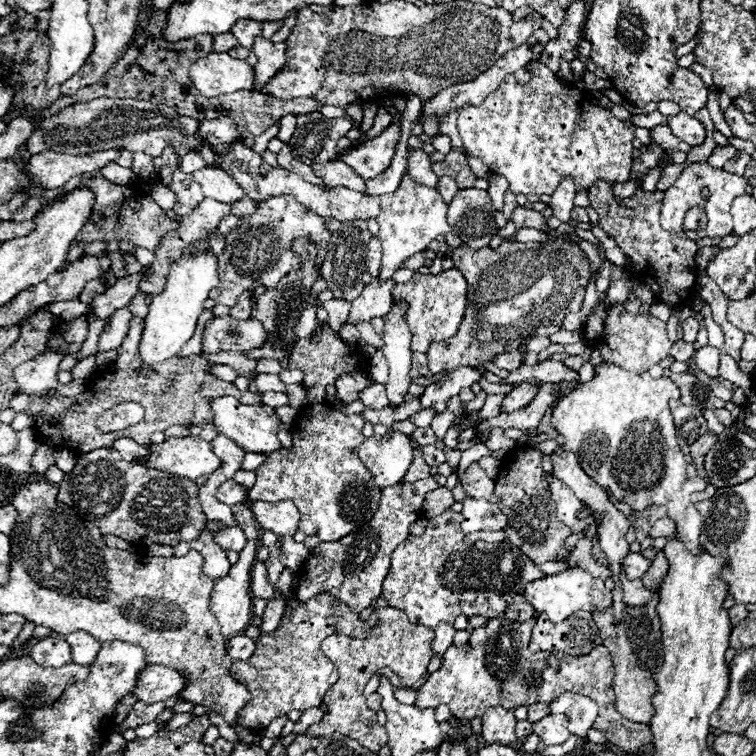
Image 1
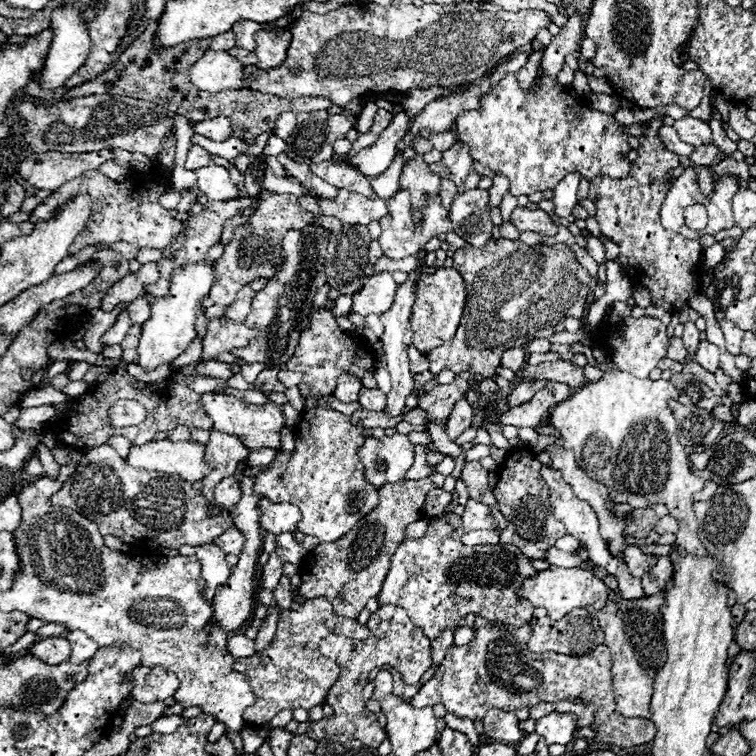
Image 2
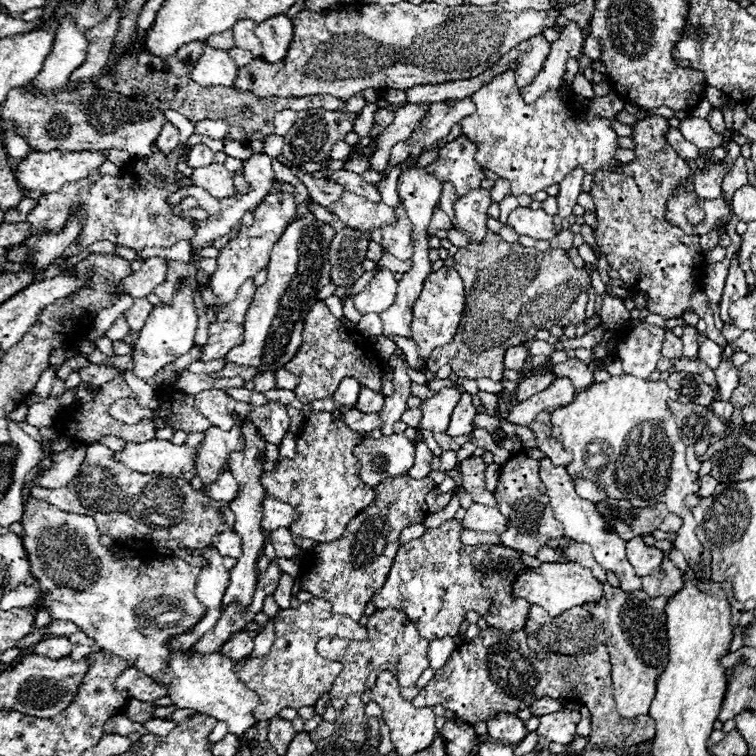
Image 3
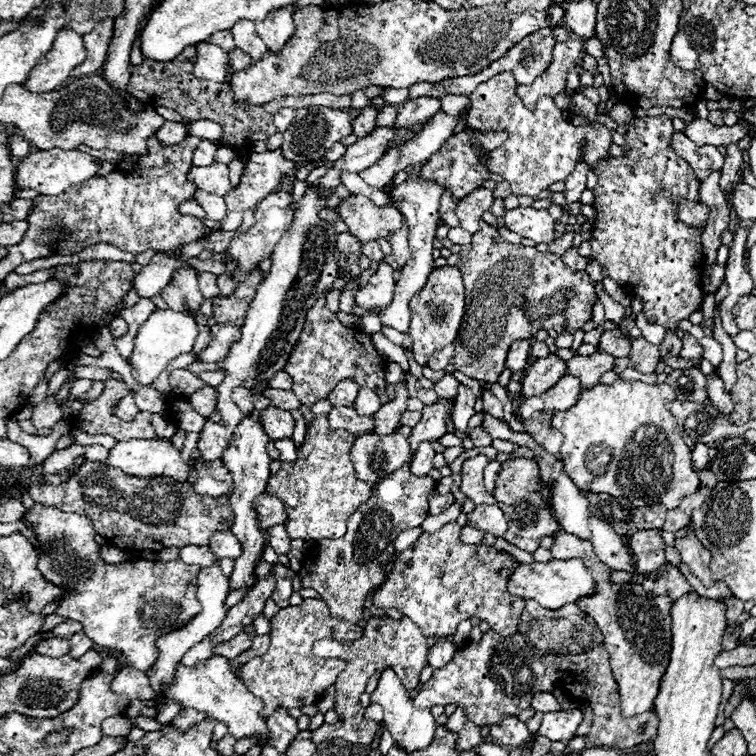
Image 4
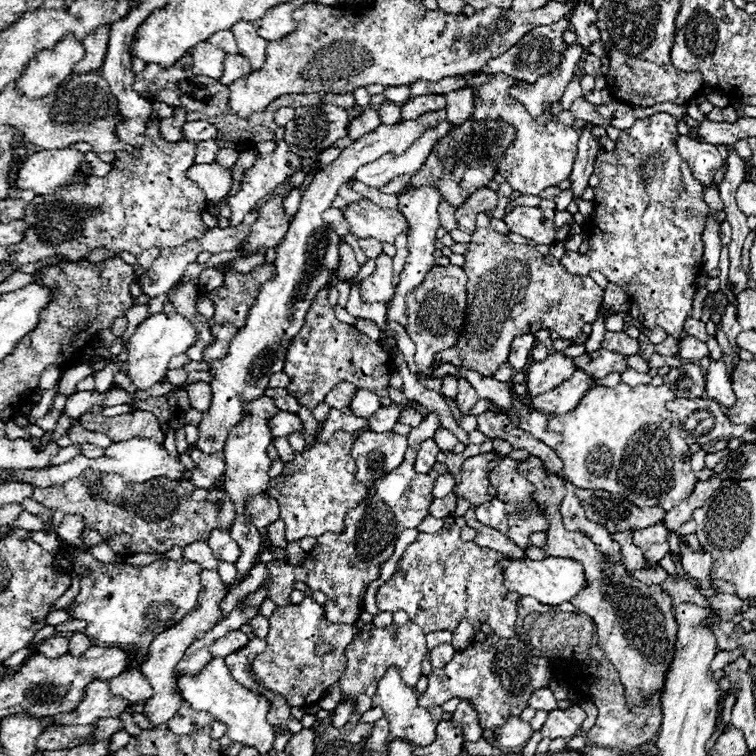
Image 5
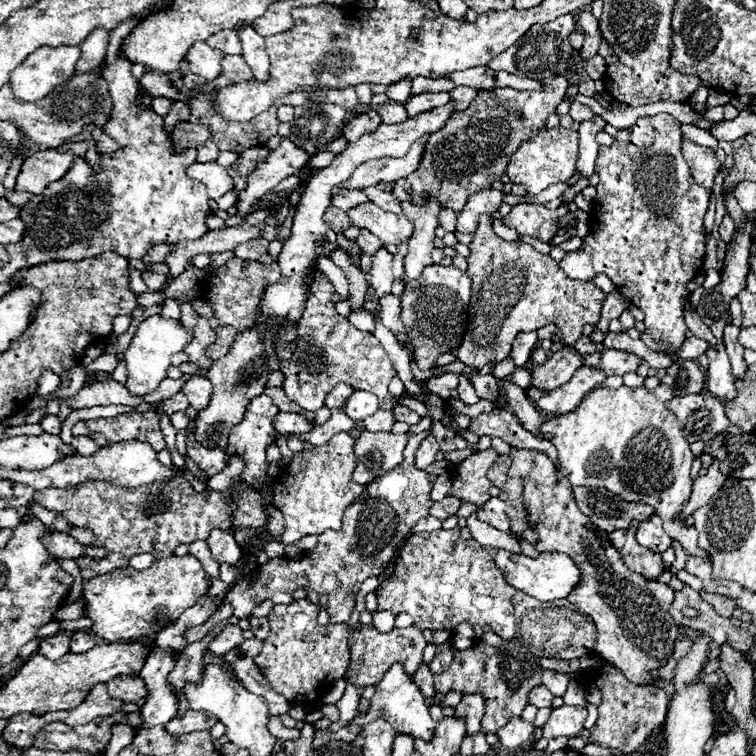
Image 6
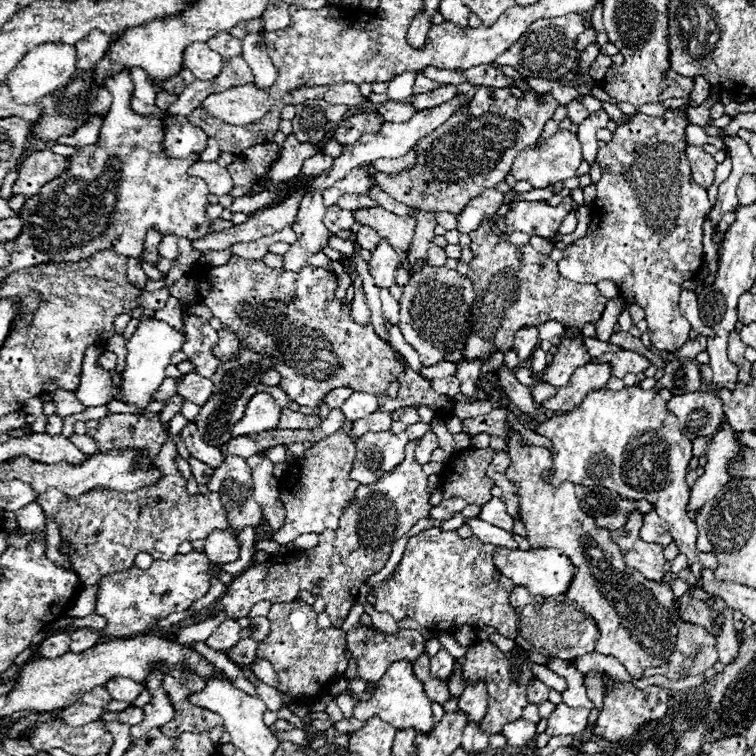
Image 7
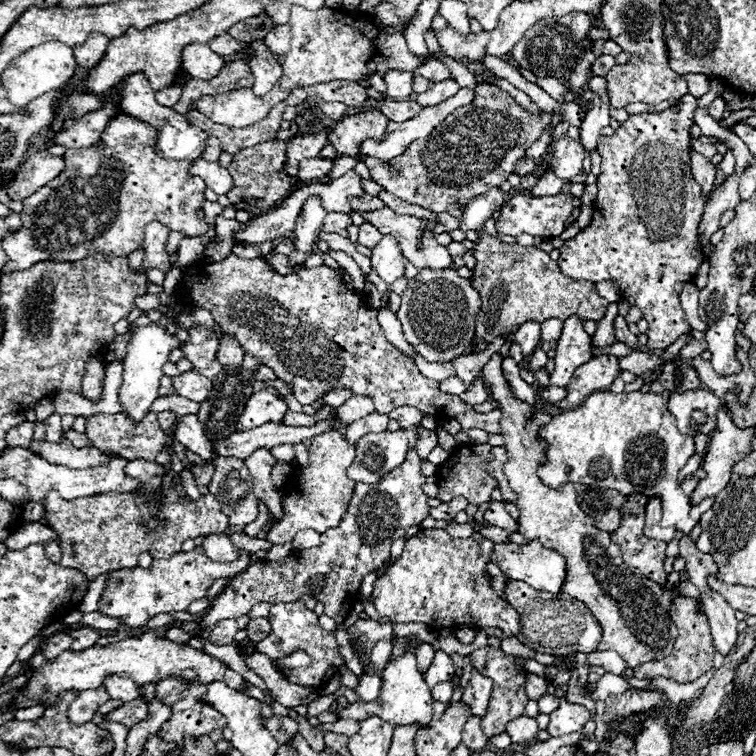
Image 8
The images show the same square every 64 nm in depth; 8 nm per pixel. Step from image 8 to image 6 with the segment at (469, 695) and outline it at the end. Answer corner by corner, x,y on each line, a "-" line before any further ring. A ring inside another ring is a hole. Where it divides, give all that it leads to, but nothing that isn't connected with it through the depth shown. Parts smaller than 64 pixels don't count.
480,694
462,696
462,702
456,706
456,718
464,718
466,734
480,732
480,718
484,716
484,700

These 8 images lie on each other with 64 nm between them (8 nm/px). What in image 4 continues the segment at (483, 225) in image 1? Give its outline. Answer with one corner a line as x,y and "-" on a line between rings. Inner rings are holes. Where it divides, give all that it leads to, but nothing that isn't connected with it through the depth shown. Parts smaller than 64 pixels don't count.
480,188
468,194
468,198
462,198
462,202
456,204
456,216
460,222
460,228
464,228
470,234
476,234
480,230
480,218
486,210
490,210
494,202
494,196
490,190

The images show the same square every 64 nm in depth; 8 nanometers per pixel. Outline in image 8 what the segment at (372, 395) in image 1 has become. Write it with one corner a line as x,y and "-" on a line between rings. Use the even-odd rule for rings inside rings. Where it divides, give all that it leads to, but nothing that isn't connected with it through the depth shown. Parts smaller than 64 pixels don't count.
352,396
338,408
338,420
342,426
348,426
374,412
374,402
368,396

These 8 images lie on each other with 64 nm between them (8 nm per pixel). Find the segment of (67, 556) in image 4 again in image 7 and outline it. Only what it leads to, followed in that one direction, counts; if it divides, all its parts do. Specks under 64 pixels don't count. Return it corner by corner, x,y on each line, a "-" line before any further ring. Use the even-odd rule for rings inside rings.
188,552
176,554
170,560
154,560
148,570
128,568
100,578
100,582
96,582
98,592
94,614
106,618
102,634
110,638
130,638
152,632
160,618
166,618
174,612
184,612
208,592
208,568
210,560
204,554

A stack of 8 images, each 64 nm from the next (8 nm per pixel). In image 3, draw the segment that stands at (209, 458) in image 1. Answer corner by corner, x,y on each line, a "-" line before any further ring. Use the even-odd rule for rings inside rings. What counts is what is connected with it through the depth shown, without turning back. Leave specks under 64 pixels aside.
154,438
142,444
128,442
126,450
116,454
116,460
142,474
156,472
190,482
196,476
196,454
198,448
190,448
188,444
176,446
170,440

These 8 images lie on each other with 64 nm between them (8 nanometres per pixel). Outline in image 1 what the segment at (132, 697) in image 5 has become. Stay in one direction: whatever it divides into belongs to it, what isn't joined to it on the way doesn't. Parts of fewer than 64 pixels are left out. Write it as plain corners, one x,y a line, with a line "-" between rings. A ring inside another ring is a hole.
146,666
146,670
140,672
136,690
132,694
142,702
152,704
180,694
186,684
188,678
184,678
178,670
172,670
168,666

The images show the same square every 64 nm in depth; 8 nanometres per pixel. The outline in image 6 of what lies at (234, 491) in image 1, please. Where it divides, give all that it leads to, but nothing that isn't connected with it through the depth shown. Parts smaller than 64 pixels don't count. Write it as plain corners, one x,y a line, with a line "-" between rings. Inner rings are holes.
188,434
188,456
200,466
202,472
206,472
204,482
212,476
218,474
220,470
224,470
226,466
226,454
224,450
208,450
204,446
200,446
194,438
194,434

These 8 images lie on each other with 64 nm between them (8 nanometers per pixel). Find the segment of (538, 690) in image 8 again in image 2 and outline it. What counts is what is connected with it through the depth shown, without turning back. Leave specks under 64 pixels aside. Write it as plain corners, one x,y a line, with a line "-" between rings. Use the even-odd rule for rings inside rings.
546,702
536,704
536,706
530,708
530,718
532,718
532,720
538,720
538,718
542,718
542,716
546,716
546,714
552,714
554,708
556,708
554,704
546,704

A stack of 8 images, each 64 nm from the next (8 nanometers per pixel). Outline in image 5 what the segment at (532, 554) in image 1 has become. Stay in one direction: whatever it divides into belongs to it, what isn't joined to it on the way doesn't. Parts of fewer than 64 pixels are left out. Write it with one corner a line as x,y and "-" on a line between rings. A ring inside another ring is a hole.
512,458
498,460
498,466
492,470
492,474
488,478
490,478
490,484
496,488
496,498
506,502
506,514
508,514
508,532
506,532
506,536
516,546
526,550
530,546
530,534
546,532
548,526
550,526
546,516
540,512
538,502
534,502
534,498
532,498
534,486
528,482
526,472
518,472
518,462
512,460

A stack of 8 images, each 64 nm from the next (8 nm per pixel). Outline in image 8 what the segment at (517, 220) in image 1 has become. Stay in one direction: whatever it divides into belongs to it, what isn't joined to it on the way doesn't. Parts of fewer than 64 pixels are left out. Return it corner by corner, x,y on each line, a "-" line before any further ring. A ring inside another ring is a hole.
516,194
502,206
500,216
496,218
496,230
508,236
518,236
524,232
530,236
554,238
564,232
564,222
572,210
574,210
572,194
556,194
556,196
540,196
540,198
532,198
528,194

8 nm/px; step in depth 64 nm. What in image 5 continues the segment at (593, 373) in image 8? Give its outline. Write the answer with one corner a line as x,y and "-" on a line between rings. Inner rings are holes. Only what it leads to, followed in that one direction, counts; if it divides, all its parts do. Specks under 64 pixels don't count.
576,370
576,374
572,374
572,378
568,378
568,382
562,382
560,386
556,386
556,390
530,398
528,408
532,412
540,410
544,414
570,412
578,406
578,402
584,398
584,394
590,390
590,386
592,386
592,380
582,370

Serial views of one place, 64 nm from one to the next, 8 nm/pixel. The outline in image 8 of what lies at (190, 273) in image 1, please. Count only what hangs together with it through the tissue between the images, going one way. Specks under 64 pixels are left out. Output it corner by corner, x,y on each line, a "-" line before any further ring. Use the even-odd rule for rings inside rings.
160,324
142,326
132,334
128,342
128,354
124,358
124,382
120,386
120,402
124,406
124,412
136,422
140,422
150,412
152,402
158,398
160,378
164,376
162,366
168,362
168,356
174,348
180,348
178,336
168,334
166,328

